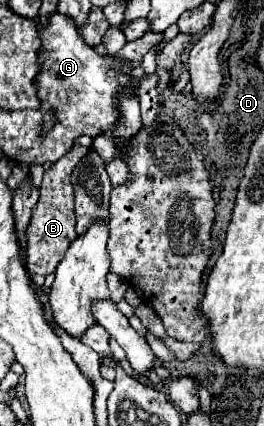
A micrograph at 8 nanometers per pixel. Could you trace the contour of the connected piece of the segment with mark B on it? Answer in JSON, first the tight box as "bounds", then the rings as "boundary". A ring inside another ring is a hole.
{"bounds":[27,145,87,273],"boundary":[[[75,145],[67,155],[63,155],[49,171],[43,175],[43,185],[39,189],[39,203],[33,209],[29,227],[27,227],[27,271],[31,273],[53,273],[57,263],[63,259],[67,245],[77,237],[75,233],[75,211],[73,211],[73,187],[71,187],[71,171],[73,165],[87,153],[85,147]]]}

